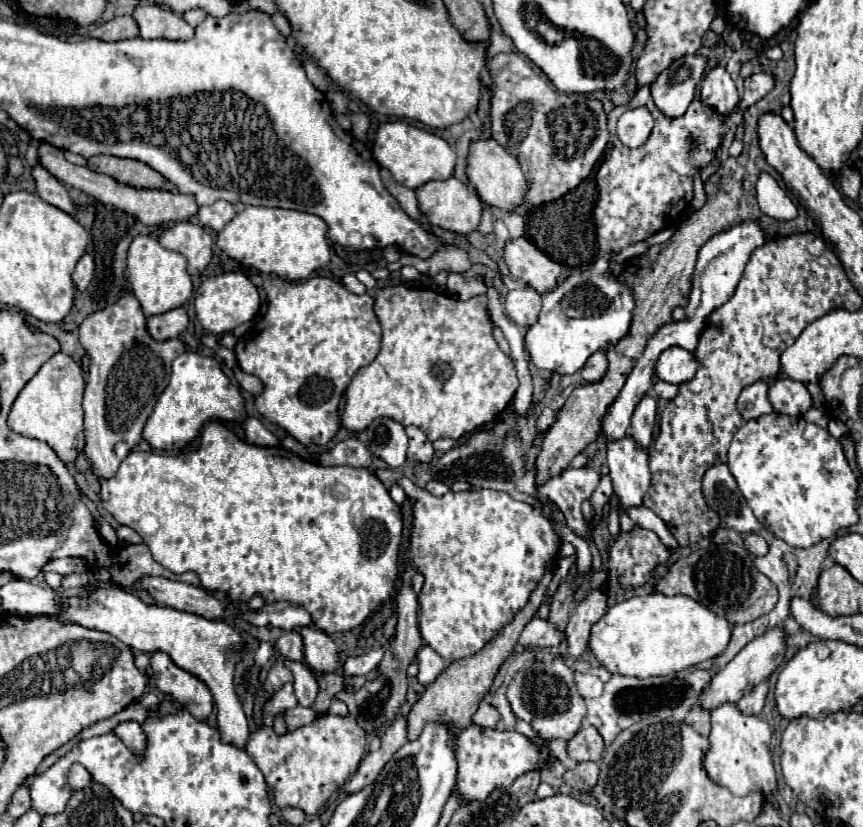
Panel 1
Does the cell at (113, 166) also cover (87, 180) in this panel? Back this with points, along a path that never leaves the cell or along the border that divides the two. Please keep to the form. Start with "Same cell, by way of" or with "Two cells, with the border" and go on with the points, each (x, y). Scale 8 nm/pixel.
Two cells, with the border (87, 166), (91, 171), (108, 175), (115, 179), (115, 181), (135, 189), (158, 189), (170, 191), (171, 193), (178, 192)

